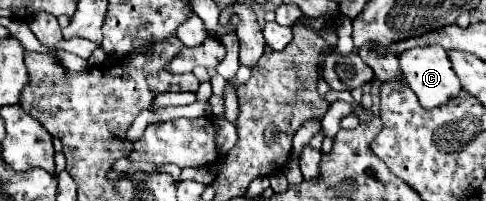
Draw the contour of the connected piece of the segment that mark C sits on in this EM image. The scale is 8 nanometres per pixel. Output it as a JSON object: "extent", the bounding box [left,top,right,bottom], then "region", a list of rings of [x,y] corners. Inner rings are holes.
{"extent":[399,46,461,110],"region":[[[425,46],[425,48],[411,48],[405,50],[399,56],[399,62],[403,66],[403,76],[405,82],[409,84],[409,88],[417,94],[419,104],[427,110],[431,108],[439,108],[443,104],[447,104],[451,98],[457,98],[461,92],[461,84],[459,78],[451,66],[451,60],[447,56],[447,52],[441,46]]]}

